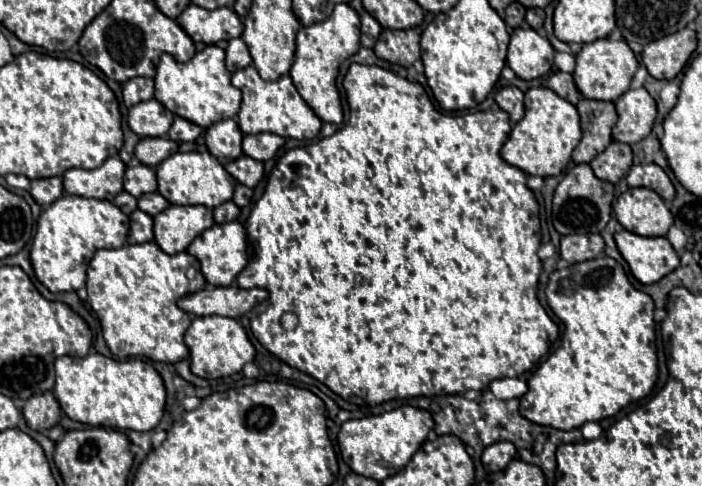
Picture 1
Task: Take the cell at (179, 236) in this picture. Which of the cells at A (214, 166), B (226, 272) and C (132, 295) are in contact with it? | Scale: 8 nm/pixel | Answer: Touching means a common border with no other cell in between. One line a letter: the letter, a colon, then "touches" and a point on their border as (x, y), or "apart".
A: touches (191, 204)
B: touches (198, 235)
C: touches (166, 252)

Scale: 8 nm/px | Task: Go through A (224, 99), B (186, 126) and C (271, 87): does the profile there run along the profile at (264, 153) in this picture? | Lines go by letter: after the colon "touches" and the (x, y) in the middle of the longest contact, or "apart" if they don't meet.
A: apart
B: apart
C: touches (263, 132)

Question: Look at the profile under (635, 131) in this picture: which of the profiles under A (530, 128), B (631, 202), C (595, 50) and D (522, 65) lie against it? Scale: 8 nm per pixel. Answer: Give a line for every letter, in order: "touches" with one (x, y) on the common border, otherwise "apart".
A: apart
B: apart
C: touches (621, 94)
D: apart

